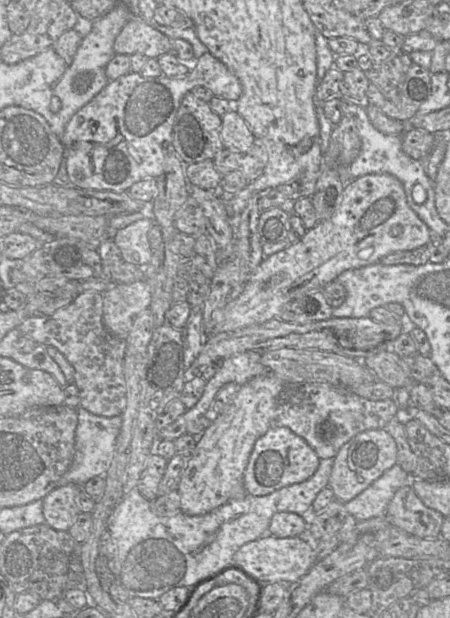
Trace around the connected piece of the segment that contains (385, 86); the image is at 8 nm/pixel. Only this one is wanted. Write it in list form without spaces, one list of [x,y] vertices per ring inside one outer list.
[[[402,52],[382,63],[374,63],[365,75],[368,79],[368,103],[401,122],[411,119],[431,93],[432,73],[414,63],[407,53]]]

